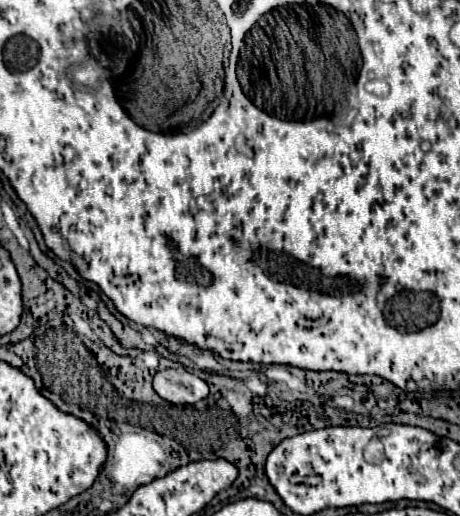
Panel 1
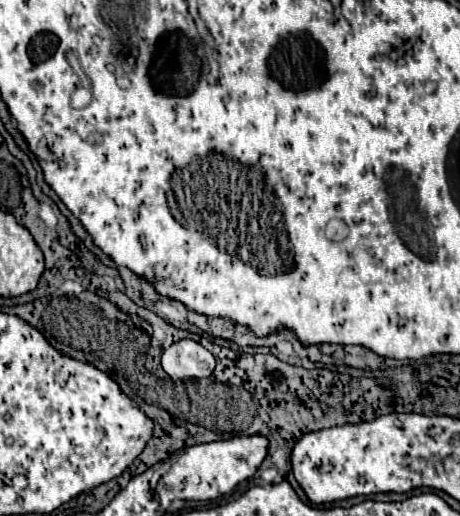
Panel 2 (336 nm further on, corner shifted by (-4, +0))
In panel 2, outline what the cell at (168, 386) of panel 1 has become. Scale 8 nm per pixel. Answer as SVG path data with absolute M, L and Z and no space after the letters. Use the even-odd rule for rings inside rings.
M184 338L162 354L162 368L174 380L206 378L214 370L214 356L196 340Z

